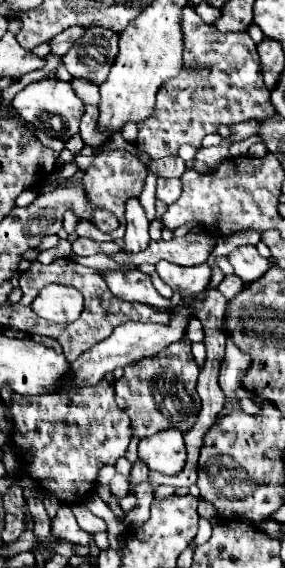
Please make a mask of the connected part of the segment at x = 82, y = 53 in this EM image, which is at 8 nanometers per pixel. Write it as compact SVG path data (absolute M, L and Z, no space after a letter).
M86 27L84 39L74 43L62 57L72 77L84 77L96 85L104 83L118 55L118 33L104 27Z

